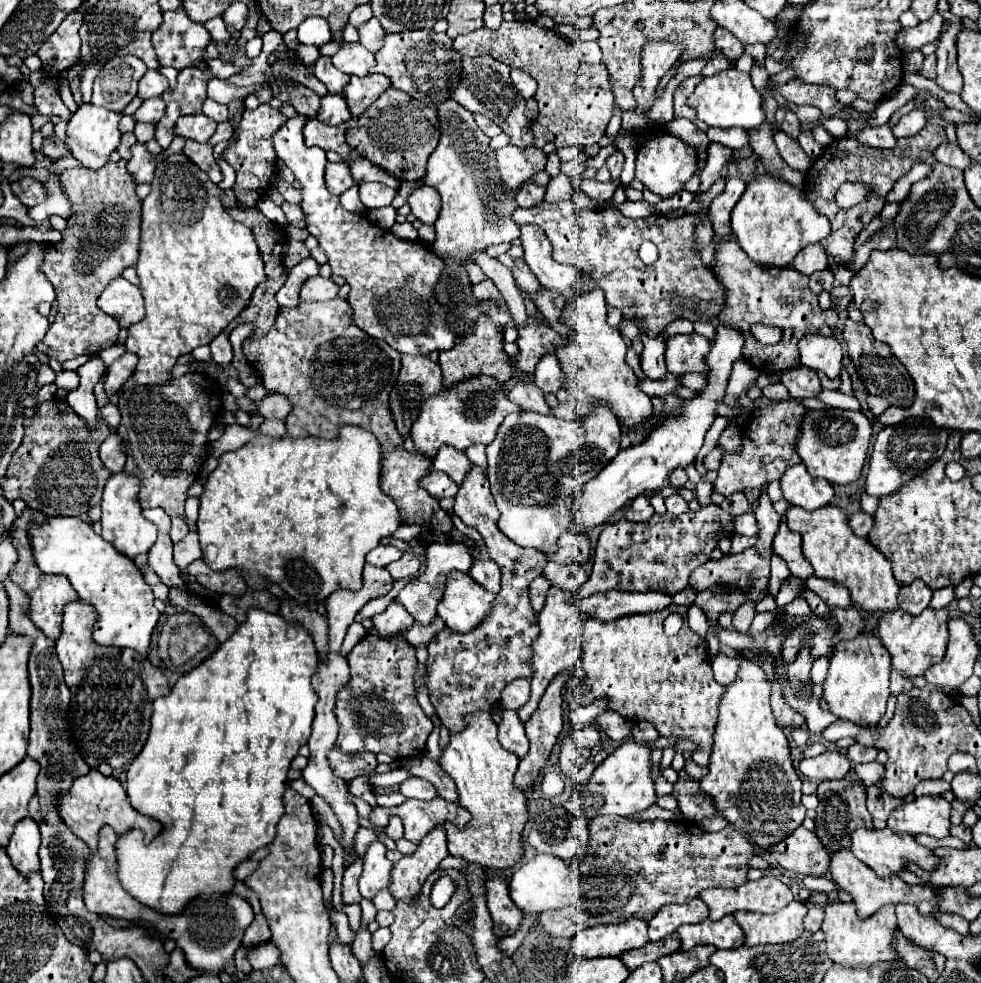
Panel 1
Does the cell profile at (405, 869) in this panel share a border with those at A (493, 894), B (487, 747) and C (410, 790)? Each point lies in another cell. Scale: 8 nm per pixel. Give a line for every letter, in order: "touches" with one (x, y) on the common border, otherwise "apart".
A: apart
B: touches (446, 839)
C: apart

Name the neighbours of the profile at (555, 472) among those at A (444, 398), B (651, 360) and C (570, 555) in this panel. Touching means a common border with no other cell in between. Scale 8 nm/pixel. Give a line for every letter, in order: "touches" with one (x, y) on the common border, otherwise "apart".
A: touches (501, 423)
B: apart
C: touches (558, 544)

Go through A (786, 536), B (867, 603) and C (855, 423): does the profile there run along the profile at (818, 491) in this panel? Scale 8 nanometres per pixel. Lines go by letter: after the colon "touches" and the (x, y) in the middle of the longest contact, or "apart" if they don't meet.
A: apart
B: touches (810, 510)
C: touches (816, 477)

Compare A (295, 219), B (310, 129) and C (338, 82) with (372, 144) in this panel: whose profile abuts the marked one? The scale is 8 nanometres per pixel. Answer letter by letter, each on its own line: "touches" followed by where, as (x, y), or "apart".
A: apart
B: touches (345, 139)
C: apart

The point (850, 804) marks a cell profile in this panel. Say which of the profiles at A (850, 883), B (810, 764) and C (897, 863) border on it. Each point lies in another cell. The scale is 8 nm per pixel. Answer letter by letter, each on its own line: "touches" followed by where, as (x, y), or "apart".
A: touches (840, 849)
B: touches (836, 779)
C: touches (856, 830)

